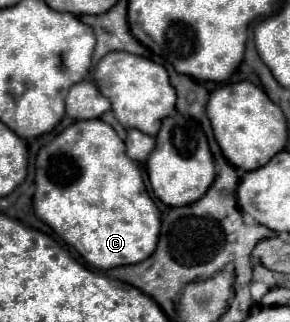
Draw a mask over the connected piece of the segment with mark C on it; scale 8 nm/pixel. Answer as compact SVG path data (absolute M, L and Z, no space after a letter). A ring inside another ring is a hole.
M82 120L62 130L52 142L38 150L34 182L36 216L48 224L66 244L76 248L88 264L102 270L138 264L156 250L160 234L160 212L144 186L136 162L126 156L126 146L114 128L110 128L110 124L102 120Z

